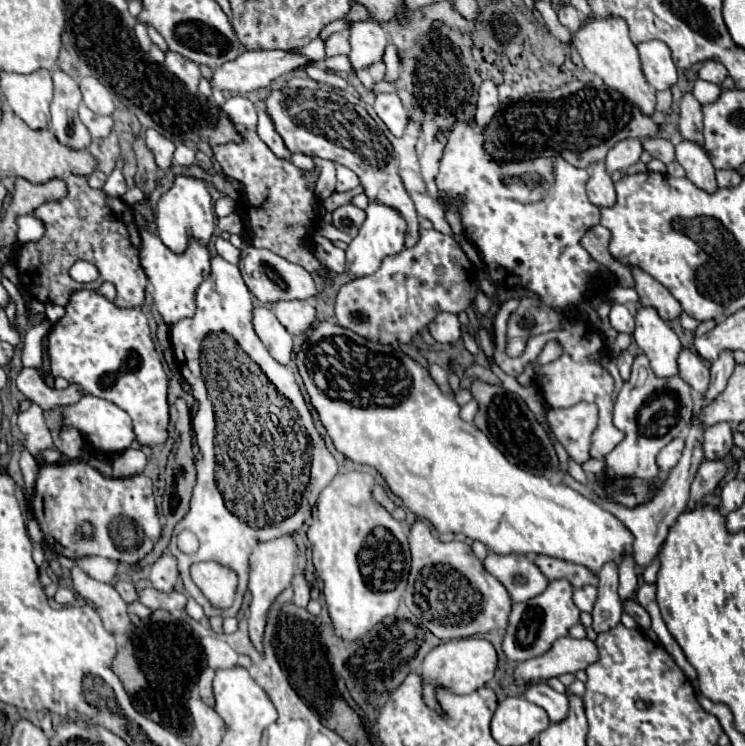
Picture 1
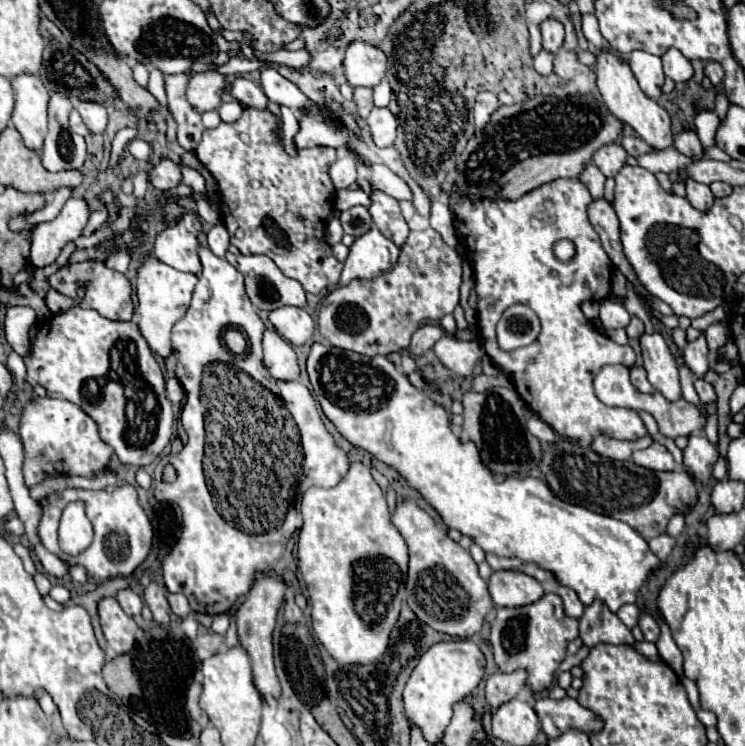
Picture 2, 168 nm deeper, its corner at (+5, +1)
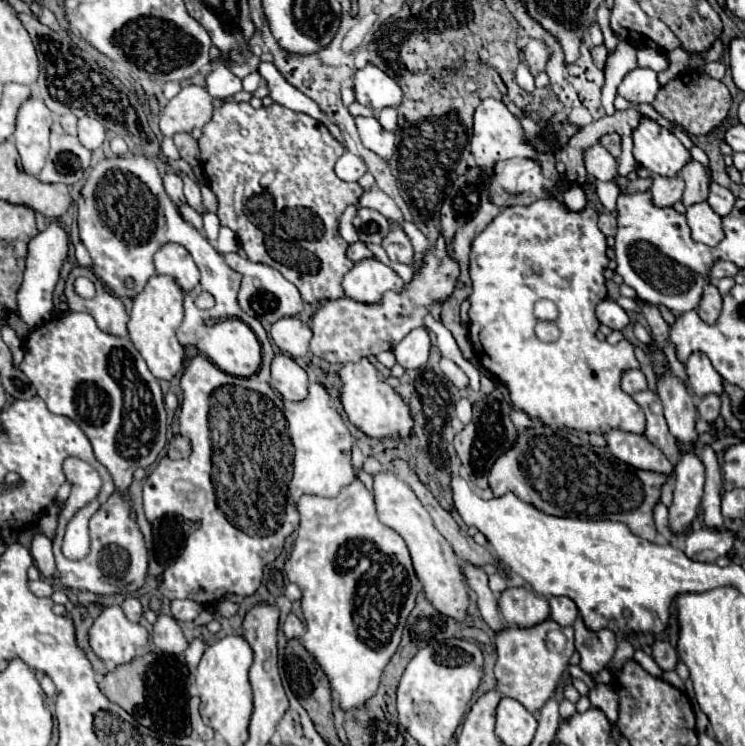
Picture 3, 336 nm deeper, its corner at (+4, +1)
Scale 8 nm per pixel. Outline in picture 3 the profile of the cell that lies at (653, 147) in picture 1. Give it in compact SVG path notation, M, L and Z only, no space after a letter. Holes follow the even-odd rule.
M605 134L605 136L601 136L599 138L599 144L605 148L605 150L609 150L616 159L619 159L621 156L621 138L617 136L617 134Z

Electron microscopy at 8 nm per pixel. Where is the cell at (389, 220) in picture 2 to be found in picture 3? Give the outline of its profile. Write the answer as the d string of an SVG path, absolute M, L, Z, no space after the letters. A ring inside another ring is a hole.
M391 224L391 234L387 234L387 238L383 240L383 248L385 248L389 260L393 260L393 262L411 264L411 260L413 260L413 246L411 246L407 234L399 226Z

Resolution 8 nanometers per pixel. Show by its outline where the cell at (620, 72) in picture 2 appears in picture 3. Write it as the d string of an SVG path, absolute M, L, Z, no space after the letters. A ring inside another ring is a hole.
M643 118L633 132L633 142L633 156L637 164L645 166L653 174L675 178L681 168L691 162L691 154L679 142L679 138L651 118Z

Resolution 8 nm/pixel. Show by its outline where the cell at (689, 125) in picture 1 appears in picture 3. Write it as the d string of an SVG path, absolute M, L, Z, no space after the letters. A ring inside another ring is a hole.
M691 160L691 166L685 166L681 176L685 182L685 192L683 192L683 200L681 200L685 204L685 208L705 202L709 196L705 168L697 160Z

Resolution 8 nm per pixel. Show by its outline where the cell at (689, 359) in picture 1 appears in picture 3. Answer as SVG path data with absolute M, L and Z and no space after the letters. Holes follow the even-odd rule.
M709 394L707 398L703 398L697 406L699 410L699 418L705 422L715 422L719 416L719 408L721 408L721 400L715 394Z

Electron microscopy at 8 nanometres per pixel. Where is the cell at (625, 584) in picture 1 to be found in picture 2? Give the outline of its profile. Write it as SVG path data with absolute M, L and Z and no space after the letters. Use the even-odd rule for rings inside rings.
M626 604L626 606L622 606L622 608L616 612L616 616L618 616L628 628L632 628L632 626L636 626L638 612L640 612L640 610L638 610L634 604Z

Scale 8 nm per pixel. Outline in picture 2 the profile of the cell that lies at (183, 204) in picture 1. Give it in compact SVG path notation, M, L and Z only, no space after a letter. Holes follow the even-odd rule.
M186 212L174 226L164 228L154 242L154 254L168 266L198 274L202 270L198 258L198 234L202 232L202 222L198 214Z

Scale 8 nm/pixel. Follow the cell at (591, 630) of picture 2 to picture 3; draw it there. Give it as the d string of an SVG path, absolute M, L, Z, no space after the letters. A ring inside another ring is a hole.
M577 618L575 624L575 648L581 654L581 668L595 678L603 668L609 666L615 648L617 648L617 636L609 630L591 632L585 628L583 620Z

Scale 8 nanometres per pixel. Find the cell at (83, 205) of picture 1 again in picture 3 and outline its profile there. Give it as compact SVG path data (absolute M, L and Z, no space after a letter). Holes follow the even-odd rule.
M75 266L69 274L69 280L65 284L65 296L67 296L67 306L71 312L87 312L95 318L99 330L113 334L113 336L127 336L127 322L129 316L125 312L125 306L119 298L115 298L111 292L107 292L107 288L103 286L103 282L99 282L99 278L95 278L95 274L89 268L81 268ZM79 276L87 276L93 284L95 284L95 298L81 298L75 288L73 282Z

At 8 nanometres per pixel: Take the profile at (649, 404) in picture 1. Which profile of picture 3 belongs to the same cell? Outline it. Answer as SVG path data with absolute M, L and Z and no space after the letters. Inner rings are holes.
M637 368L637 370L627 370L623 376L621 376L621 390L627 392L627 394L635 394L639 390L645 390L647 388L647 382L645 382L645 376L643 372Z

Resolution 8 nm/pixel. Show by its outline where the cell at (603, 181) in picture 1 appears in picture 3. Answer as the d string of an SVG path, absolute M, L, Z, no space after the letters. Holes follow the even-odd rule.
M609 212L599 214L599 230L601 230L605 236L613 236L615 230L617 230L617 220L615 220Z

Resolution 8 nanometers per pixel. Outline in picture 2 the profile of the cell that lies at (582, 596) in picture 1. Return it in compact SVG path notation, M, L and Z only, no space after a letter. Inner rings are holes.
M560 586L560 588L558 588L558 594L560 594L562 600L564 600L564 610L566 610L568 616L572 616L572 618L580 618L580 616L584 614L584 604L580 602L578 594L576 594L572 588L568 588L568 586Z

